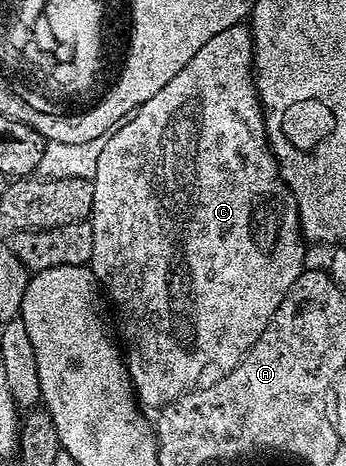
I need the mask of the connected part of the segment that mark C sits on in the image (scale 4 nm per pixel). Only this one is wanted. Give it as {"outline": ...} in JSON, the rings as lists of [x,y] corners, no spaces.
{"outline":[[[246,26],[230,27],[217,33],[217,37],[205,41],[205,45],[197,49],[193,61],[189,61],[189,65],[185,65],[185,69],[181,69],[181,73],[177,73],[177,77],[173,77],[173,81],[169,81],[157,97],[149,97],[149,101],[135,110],[134,115],[106,136],[101,157],[97,157],[93,209],[89,220],[93,229],[93,253],[89,266],[102,290],[111,294],[120,317],[124,319],[122,342],[125,344],[127,372],[131,374],[136,400],[144,408],[168,407],[177,397],[192,390],[210,367],[220,367],[218,370],[223,373],[232,371],[246,357],[261,333],[265,333],[289,289],[293,289],[297,277],[305,270],[305,240],[299,229],[297,201],[287,182],[279,176],[279,162],[267,141],[267,121],[263,117],[263,104],[259,101],[259,88],[255,86],[254,66],[255,42],[251,40],[251,32]]]}

